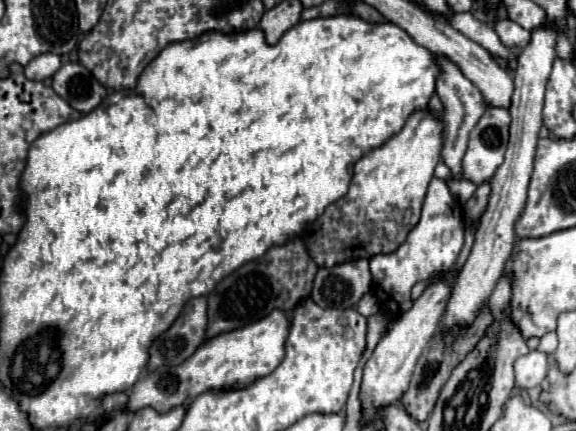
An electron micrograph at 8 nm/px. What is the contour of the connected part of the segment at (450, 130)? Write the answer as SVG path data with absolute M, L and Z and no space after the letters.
M437 55L437 67L441 69L441 75L437 77L437 95L445 107L445 117L443 117L443 121L445 121L445 145L441 151L441 159L451 169L453 177L459 177L461 175L461 161L463 161L463 155L467 149L469 131L475 127L475 123L481 119L481 115L485 113L485 109L489 105L485 99L481 103L481 91L461 73L461 69L457 65L453 65L453 61Z

